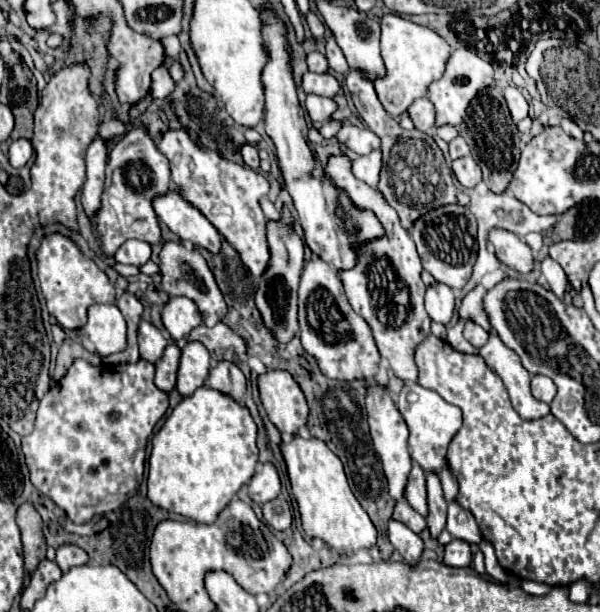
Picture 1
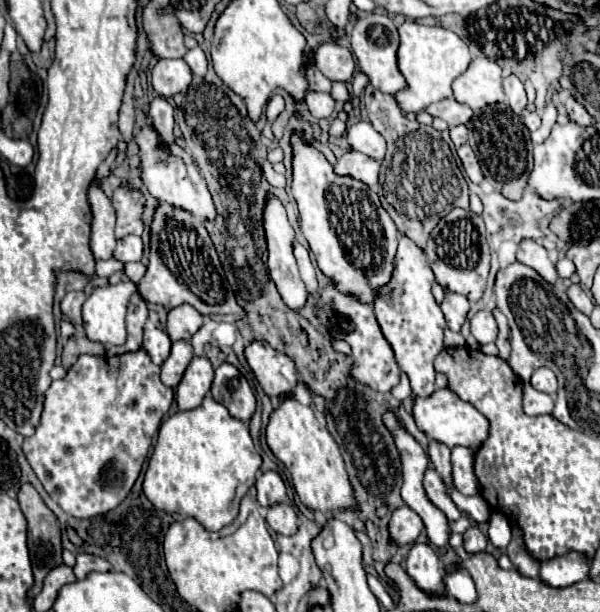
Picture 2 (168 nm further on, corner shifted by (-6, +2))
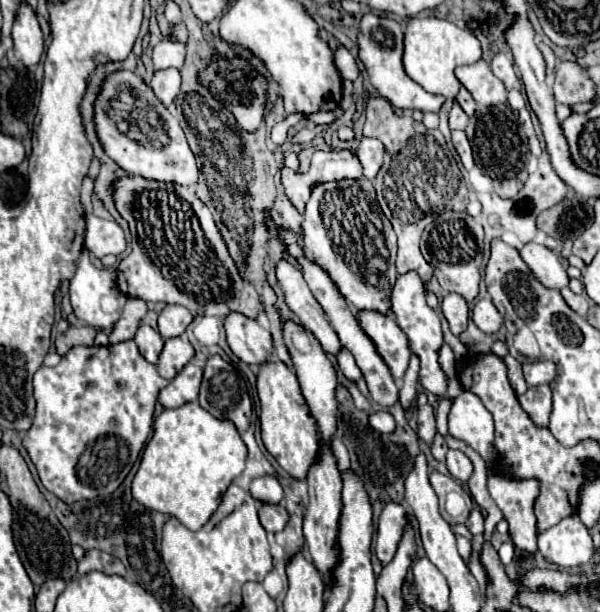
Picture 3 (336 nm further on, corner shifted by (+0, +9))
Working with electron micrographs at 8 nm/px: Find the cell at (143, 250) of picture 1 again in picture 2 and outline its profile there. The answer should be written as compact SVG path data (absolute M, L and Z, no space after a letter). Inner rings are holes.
M127 235L123 239L117 241L117 247L113 251L113 257L117 261L139 261L143 255L143 243L141 243L141 237L137 235Z

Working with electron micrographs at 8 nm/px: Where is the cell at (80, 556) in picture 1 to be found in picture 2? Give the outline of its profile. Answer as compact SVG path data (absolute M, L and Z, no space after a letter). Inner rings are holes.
M79 553L77 555L77 565L75 565L75 575L77 579L85 579L91 571L111 571L113 567L101 559L101 557L95 557L95 555L89 555L89 553Z

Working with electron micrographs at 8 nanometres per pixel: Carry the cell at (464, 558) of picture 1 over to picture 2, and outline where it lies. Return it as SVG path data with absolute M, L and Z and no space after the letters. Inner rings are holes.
M471 525L463 533L463 547L467 549L467 553L481 553L481 551L485 551L485 545L487 545L487 537L483 535L483 531L477 525Z

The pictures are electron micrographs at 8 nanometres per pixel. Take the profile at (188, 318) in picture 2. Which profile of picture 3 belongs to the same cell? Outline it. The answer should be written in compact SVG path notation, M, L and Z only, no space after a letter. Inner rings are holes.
M165 306L159 314L159 334L163 338L173 338L173 336L181 336L185 332L185 328L193 322L193 314L189 312L189 308L185 306Z

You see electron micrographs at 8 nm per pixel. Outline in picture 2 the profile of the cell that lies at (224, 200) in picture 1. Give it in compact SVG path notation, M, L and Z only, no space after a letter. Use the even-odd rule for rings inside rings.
M269 195L267 199L267 207L265 207L265 233L267 233L267 247L269 247L269 275L271 279L275 281L277 285L277 291L279 295L283 297L285 305L293 311L301 311L305 301L307 301L307 289L299 277L299 269L297 269L297 261L295 261L295 255L293 255L293 243L295 243L295 231L293 227L289 225L287 221L287 215L285 215L285 209L283 205L279 203L277 197Z

